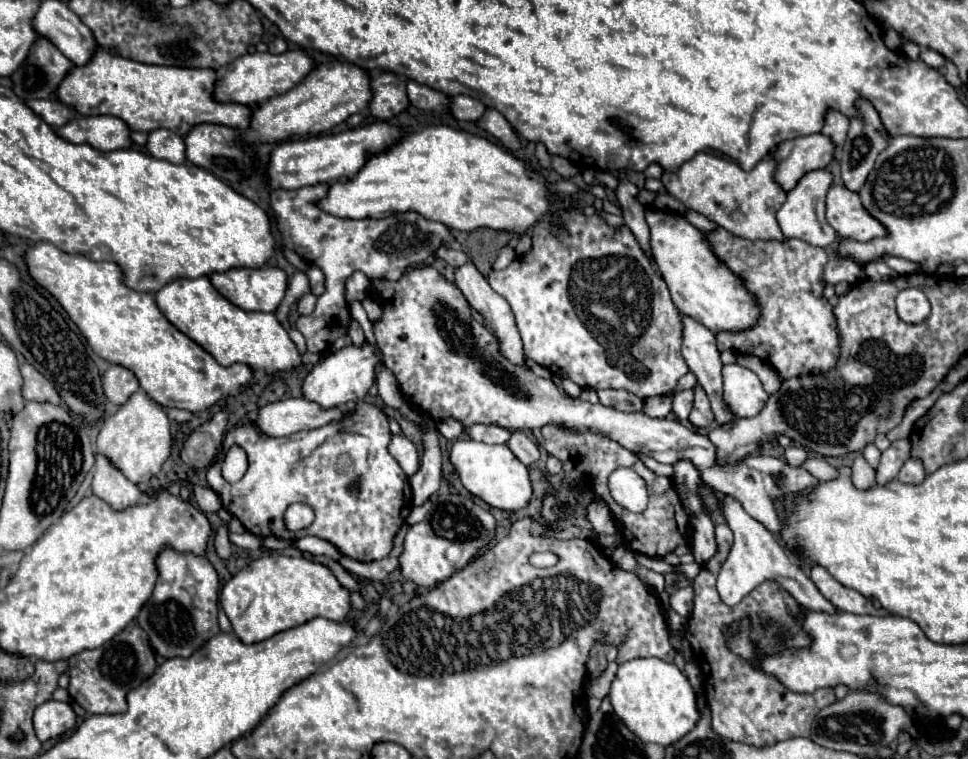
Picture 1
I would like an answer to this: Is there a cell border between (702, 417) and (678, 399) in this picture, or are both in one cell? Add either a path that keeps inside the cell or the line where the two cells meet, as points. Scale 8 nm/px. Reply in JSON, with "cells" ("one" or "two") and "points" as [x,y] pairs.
{"cells":"two","points":[[687,423],[694,404],[693,389]]}

